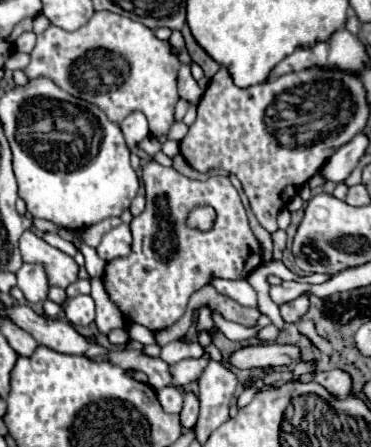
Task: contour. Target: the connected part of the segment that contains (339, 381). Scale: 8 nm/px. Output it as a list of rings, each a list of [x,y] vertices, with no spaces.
[[[339,368],[327,372],[315,372],[315,382],[325,386],[337,398],[345,398],[351,390],[351,376]]]

